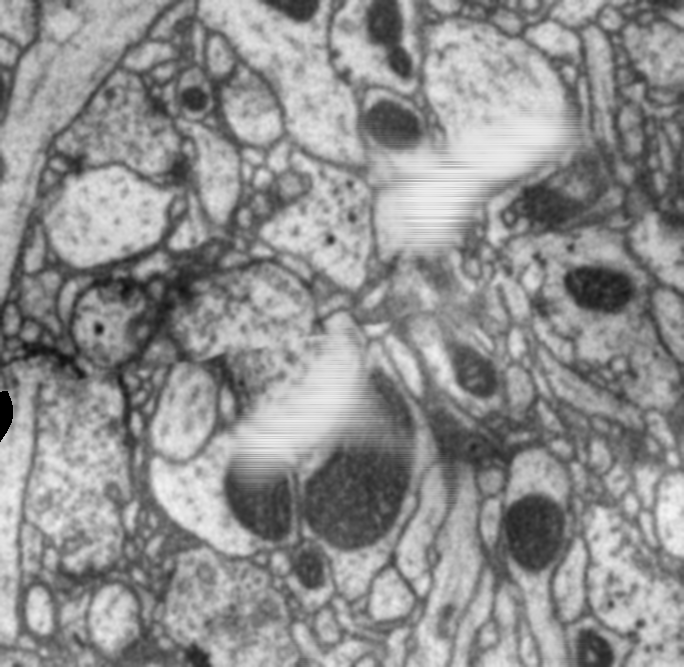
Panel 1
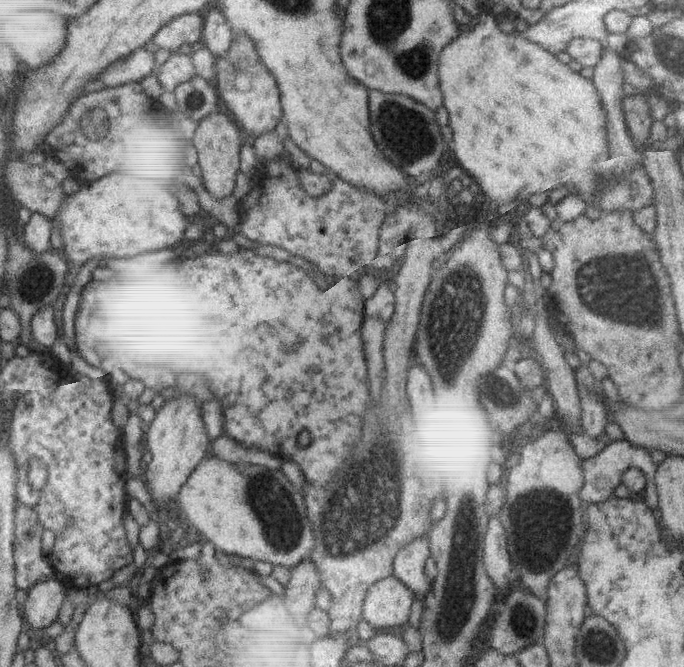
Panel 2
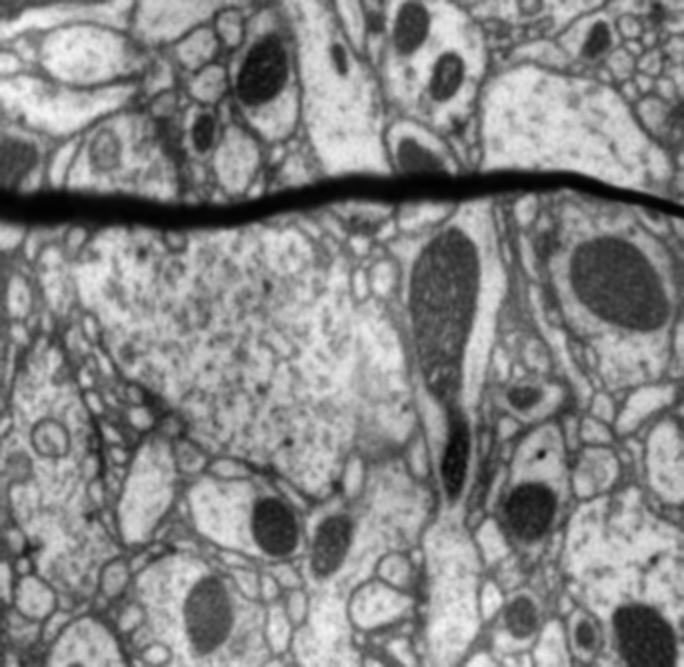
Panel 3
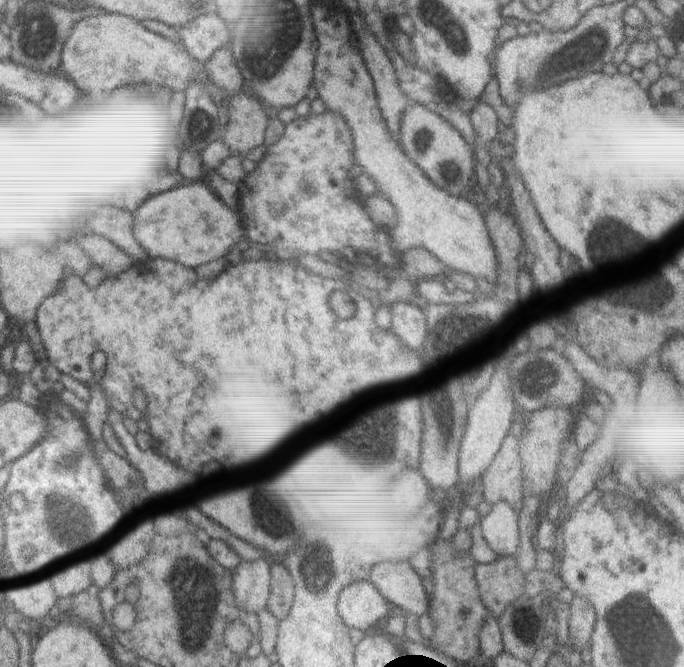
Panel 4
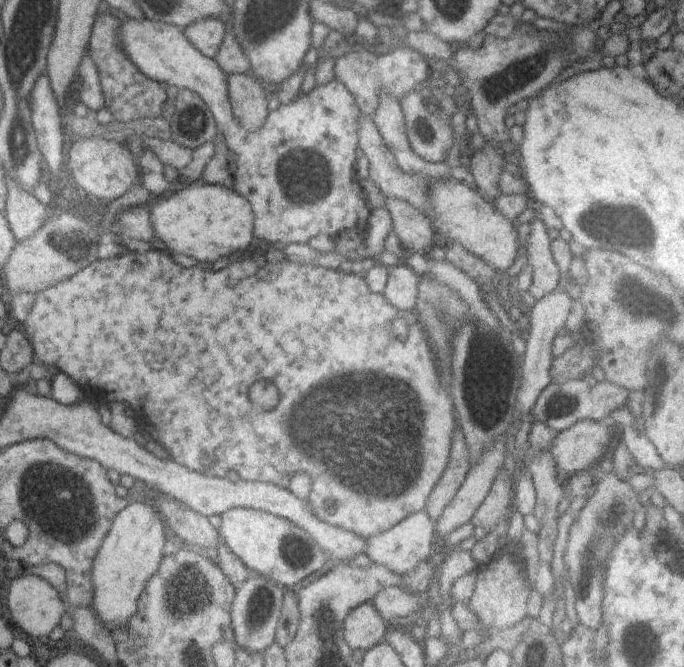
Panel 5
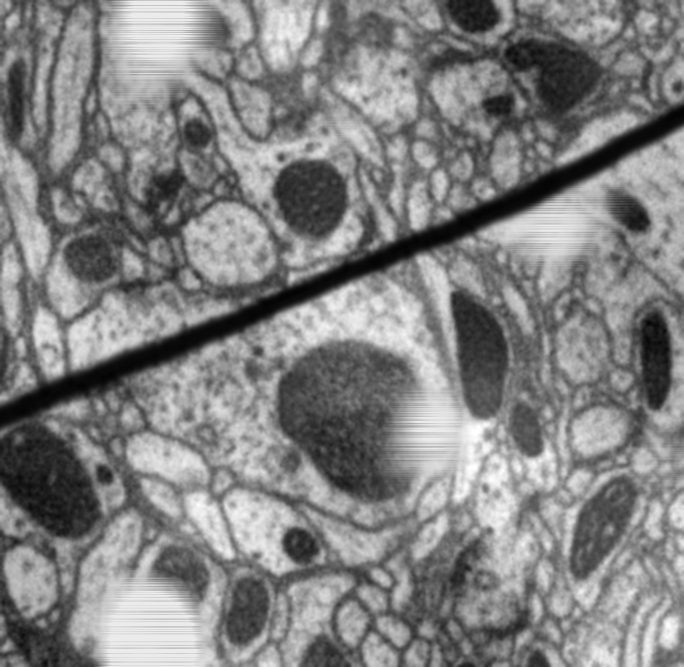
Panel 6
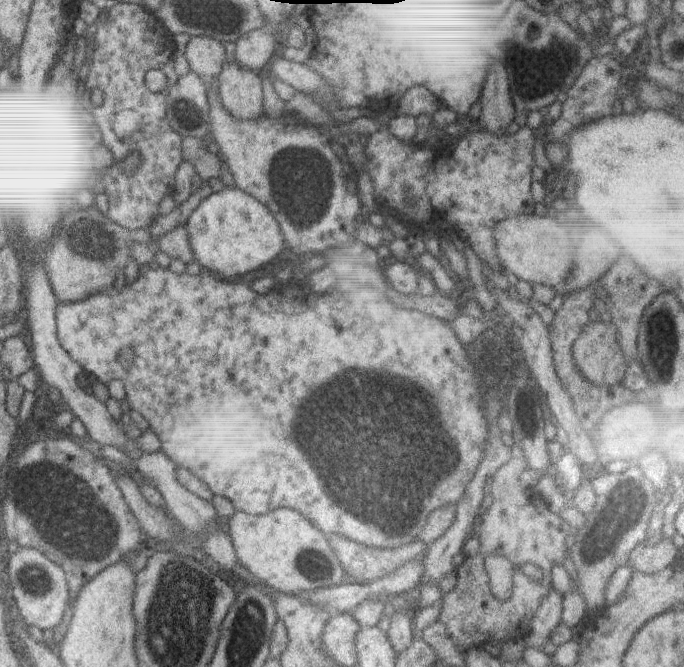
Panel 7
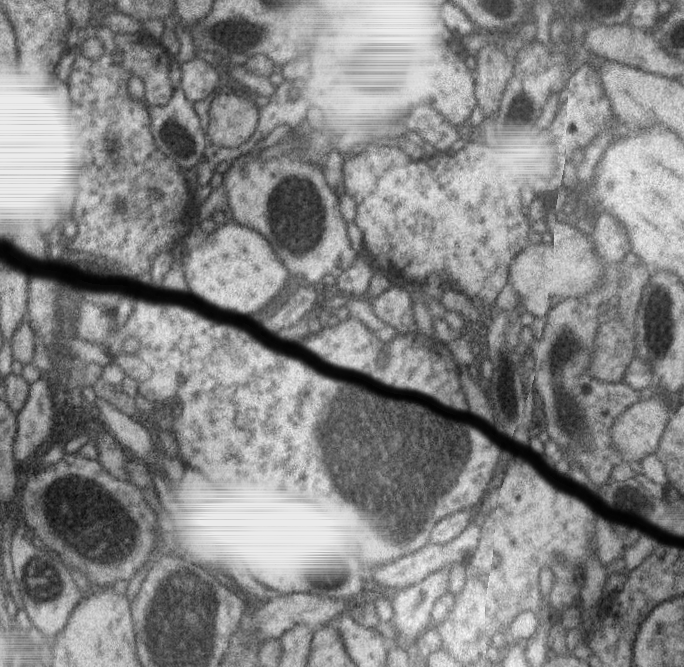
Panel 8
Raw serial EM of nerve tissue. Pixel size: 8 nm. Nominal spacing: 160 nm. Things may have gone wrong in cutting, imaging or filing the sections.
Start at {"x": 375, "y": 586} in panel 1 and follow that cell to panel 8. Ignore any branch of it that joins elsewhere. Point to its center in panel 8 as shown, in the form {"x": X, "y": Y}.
{"x": 328, "y": 666}

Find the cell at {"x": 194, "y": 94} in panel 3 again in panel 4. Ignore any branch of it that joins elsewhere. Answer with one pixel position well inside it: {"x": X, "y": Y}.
{"x": 223, "y": 70}

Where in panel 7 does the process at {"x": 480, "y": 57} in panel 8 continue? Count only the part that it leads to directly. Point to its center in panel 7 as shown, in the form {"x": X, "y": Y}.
{"x": 497, "y": 110}

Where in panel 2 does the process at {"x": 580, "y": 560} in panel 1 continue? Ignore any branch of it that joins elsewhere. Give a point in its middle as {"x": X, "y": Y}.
{"x": 566, "y": 597}

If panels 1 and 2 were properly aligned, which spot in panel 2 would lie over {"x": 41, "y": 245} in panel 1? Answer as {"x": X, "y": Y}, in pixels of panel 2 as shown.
{"x": 43, "y": 245}

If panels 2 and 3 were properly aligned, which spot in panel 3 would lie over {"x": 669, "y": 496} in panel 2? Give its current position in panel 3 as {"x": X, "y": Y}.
{"x": 654, "y": 489}

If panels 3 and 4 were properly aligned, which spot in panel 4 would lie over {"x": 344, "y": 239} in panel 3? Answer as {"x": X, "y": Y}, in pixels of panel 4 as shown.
{"x": 354, "y": 289}

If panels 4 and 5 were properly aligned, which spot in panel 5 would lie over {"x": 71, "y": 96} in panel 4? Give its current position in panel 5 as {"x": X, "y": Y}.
{"x": 69, "y": 92}

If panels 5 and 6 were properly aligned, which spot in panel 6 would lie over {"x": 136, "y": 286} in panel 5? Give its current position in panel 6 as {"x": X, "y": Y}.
{"x": 147, "y": 311}

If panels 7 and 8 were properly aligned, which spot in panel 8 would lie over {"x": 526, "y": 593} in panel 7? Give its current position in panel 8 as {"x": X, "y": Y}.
{"x": 534, "y": 565}

